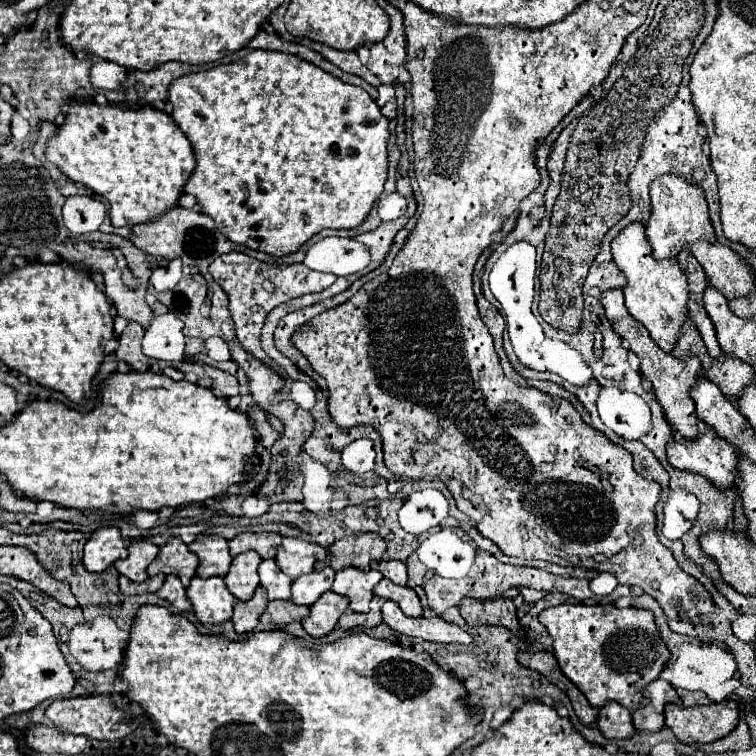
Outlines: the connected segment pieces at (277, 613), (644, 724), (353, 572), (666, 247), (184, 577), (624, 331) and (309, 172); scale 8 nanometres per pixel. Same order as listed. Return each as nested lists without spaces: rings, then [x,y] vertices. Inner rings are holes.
[[[273,600],[267,604],[265,612],[269,616],[269,620],[277,626],[283,626],[283,624],[289,624],[293,620],[301,620],[309,614],[309,606],[297,606],[295,602],[291,600]]]
[[[647,704],[639,710],[633,712],[633,726],[637,730],[649,730],[649,732],[657,732],[665,726],[665,718],[663,718],[663,708],[657,708],[653,704]]]
[[[343,568],[337,572],[333,588],[337,594],[343,594],[349,598],[349,606],[355,612],[367,612],[369,602],[373,598],[373,586],[383,578],[379,570],[369,570],[363,572],[359,568]]]
[[[663,174],[651,182],[649,194],[651,194],[651,216],[645,224],[645,232],[647,240],[651,242],[655,258],[673,258],[679,254],[681,248],[687,248],[703,266],[711,284],[725,298],[729,300],[739,298],[755,290],[751,266],[745,260],[739,260],[737,252],[733,252],[729,246],[723,246],[717,240],[709,220],[705,192],[699,184],[691,184],[679,174]]]
[[[171,538],[167,544],[163,544],[159,548],[159,554],[153,560],[153,566],[157,566],[157,568],[151,566],[149,572],[151,574],[157,574],[157,572],[175,574],[175,576],[181,578],[183,586],[187,588],[191,576],[197,570],[197,564],[199,564],[199,560],[197,560],[195,554],[189,552],[187,544],[183,540],[179,540],[179,538]]]
[[[609,288],[607,292],[603,292],[603,300],[601,300],[603,308],[605,308],[605,314],[607,314],[607,320],[611,322],[613,330],[629,344],[629,348],[639,356],[641,360],[641,374],[651,380],[653,384],[653,392],[655,392],[655,398],[659,400],[659,404],[663,406],[663,412],[665,412],[665,418],[675,424],[677,432],[685,438],[685,440],[691,440],[699,434],[699,428],[697,428],[697,414],[695,414],[695,402],[691,400],[689,396],[689,388],[691,384],[695,384],[697,380],[697,374],[701,370],[701,362],[695,354],[687,354],[687,358],[675,358],[673,354],[669,352],[663,352],[659,348],[659,344],[655,344],[649,336],[649,332],[643,328],[643,324],[639,324],[625,308],[625,300],[623,300],[623,290],[619,288]]]
[[[255,50],[249,52],[245,58],[231,62],[231,64],[219,64],[209,70],[201,70],[197,74],[187,74],[177,78],[169,86],[169,100],[173,106],[173,120],[181,128],[181,132],[187,136],[187,140],[193,146],[197,166],[193,170],[193,176],[189,176],[185,184],[185,192],[193,194],[201,206],[201,210],[213,218],[215,226],[223,236],[227,236],[235,244],[243,244],[261,252],[267,252],[271,256],[285,256],[289,252],[295,252],[299,246],[303,246],[313,234],[317,234],[323,228],[355,228],[359,226],[365,216],[369,214],[373,202],[383,192],[383,184],[387,178],[387,140],[389,140],[389,124],[387,118],[379,112],[379,106],[375,100],[359,86],[347,84],[329,72],[323,72],[321,68],[315,68],[315,64],[307,64],[307,60],[301,60],[299,56],[283,54],[283,52],[271,52],[271,50]]]

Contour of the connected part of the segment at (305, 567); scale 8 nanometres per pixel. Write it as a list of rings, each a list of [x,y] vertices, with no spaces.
[[[283,538],[279,552],[275,560],[279,562],[279,568],[291,578],[299,578],[301,574],[307,574],[313,570],[317,560],[327,558],[327,548],[307,542],[303,538]]]

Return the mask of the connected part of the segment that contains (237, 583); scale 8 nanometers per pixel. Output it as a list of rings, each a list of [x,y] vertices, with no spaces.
[[[251,550],[233,558],[233,564],[225,574],[225,584],[237,600],[249,600],[255,588],[259,586],[259,576],[257,576],[259,562],[261,556]]]

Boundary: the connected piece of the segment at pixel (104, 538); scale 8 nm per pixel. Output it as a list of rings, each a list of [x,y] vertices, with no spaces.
[[[103,526],[103,528],[97,528],[87,540],[83,564],[89,572],[103,572],[115,560],[125,558],[125,556],[127,556],[127,546],[121,538],[119,528]]]

